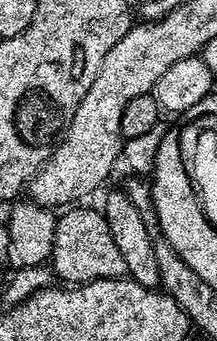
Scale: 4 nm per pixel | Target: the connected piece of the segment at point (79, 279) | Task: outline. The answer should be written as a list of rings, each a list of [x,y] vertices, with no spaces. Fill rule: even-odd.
[[[68,207],[63,210],[64,213],[56,217],[56,226],[54,227],[53,233],[53,245],[52,245],[52,253],[50,258],[50,269],[53,274],[58,278],[61,277],[61,282],[71,283],[73,286],[84,285],[88,281],[101,281],[102,279],[110,279],[111,277],[123,277],[127,274],[128,268],[126,267],[126,263],[122,259],[122,254],[118,252],[118,247],[114,243],[114,239],[110,239],[110,231],[108,230],[108,224],[104,222],[104,216],[100,214],[95,208],[92,209],[76,209],[80,207]]]

